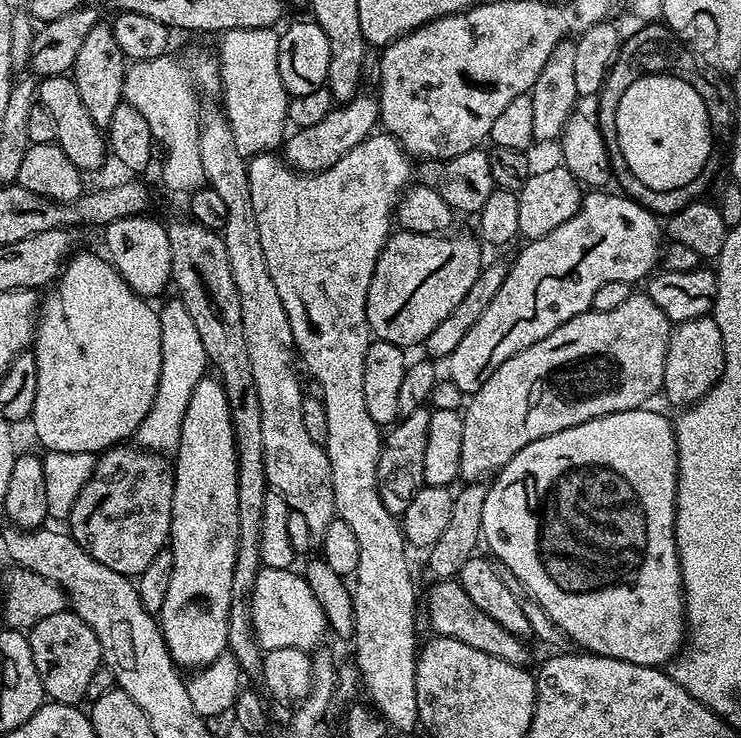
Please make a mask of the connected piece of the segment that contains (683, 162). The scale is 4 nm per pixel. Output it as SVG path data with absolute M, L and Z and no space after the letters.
M643 76L634 86L623 86L621 93L616 104L615 144L622 146L622 158L626 158L626 166L638 182L646 182L650 190L678 190L705 172L714 137L708 111L694 86L677 76Z

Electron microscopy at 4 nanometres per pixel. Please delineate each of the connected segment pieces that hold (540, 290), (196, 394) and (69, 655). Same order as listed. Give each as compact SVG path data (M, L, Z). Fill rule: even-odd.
M589 191L581 199L580 208L574 218L562 222L562 226L550 230L550 234L542 238L527 241L523 245L525 248L517 254L516 261L511 261L506 282L502 282L502 290L494 294L494 302L486 306L482 318L474 322L466 338L462 338L462 342L458 342L456 349L446 358L447 379L452 380L463 394L478 391L482 382L486 382L486 378L490 378L490 374L494 374L494 370L498 370L498 366L506 362L506 358L526 350L526 346L534 346L534 342L546 338L546 334L554 334L554 330L558 330L562 322L570 322L570 318L589 311L594 302L594 294L601 286L606 286L606 282L635 285L636 280L643 281L657 267L656 263L661 263L661 221L644 209L637 200L630 200L623 194L615 196L608 191Z
M203 378L194 386L190 395L189 406L186 409L182 421L181 440L174 451L174 502L172 503L172 535L170 537L170 551L174 558L174 574L170 574L170 587L166 590L166 602L162 602L162 610L158 613L160 632L164 635L164 641L172 661L181 669L196 668L204 670L217 658L223 656L228 647L228 619L230 618L230 606L232 605L232 579L234 578L234 562L236 561L236 547L238 546L238 474L236 473L236 435L232 429L230 418L230 406L224 393L224 385L216 378Z
M65 610L42 619L30 629L27 637L30 654L34 654L34 670L38 670L38 678L42 678L45 697L57 704L79 705L86 697L86 686L90 686L94 670L102 666L100 643L94 630L90 630L90 626L86 626L86 622L82 622L82 618L78 618L75 612Z

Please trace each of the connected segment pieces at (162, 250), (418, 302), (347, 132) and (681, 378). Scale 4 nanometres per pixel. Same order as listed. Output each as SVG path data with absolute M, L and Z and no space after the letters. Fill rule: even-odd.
M151 215L118 218L118 222L103 225L104 248L107 259L118 270L118 274L138 295L153 298L164 287L169 287L172 279L170 262L170 238L163 223L151 220Z
M393 231L380 251L370 290L366 314L371 335L405 350L423 345L424 339L466 298L482 267L482 244L475 235L427 236L417 232Z
M358 94L347 104L339 105L338 110L326 114L326 118L315 126L295 129L291 133L293 136L289 135L282 144L282 156L288 167L297 172L321 172L334 166L338 158L350 154L350 150L354 150L354 146L358 146L367 136L373 135L375 128L372 127L377 127L380 119L380 101L375 95L364 95Z
M711 316L690 318L676 324L668 334L664 387L662 396L672 404L687 406L702 399L720 381L724 372L724 343L722 330L718 330Z

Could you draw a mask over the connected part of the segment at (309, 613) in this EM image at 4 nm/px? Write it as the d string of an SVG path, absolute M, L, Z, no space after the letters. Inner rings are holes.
M261 567L252 587L250 607L256 641L264 652L294 646L298 650L311 653L312 647L326 636L328 620L324 617L322 606L318 604L318 598L314 598L303 575L292 568Z

